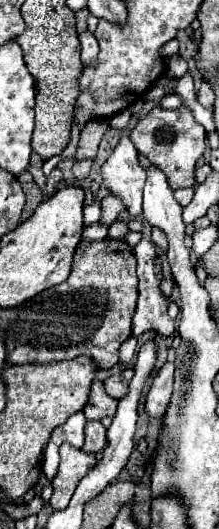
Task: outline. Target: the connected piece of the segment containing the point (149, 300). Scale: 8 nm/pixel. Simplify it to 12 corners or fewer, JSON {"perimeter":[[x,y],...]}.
{"perimeter":[[152,241],[134,247],[140,295],[132,335],[174,333]]}

